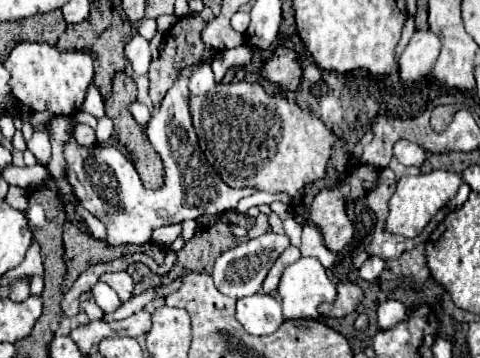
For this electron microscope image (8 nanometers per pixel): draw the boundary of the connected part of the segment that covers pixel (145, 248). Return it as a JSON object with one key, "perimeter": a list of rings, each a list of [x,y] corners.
{"perimeter":[[[66,223],[64,225],[64,261],[68,267],[66,279],[62,283],[62,291],[68,291],[72,287],[72,283],[76,281],[76,277],[88,269],[88,265],[100,263],[100,261],[112,261],[124,255],[132,255],[132,253],[150,253],[154,255],[154,245],[148,241],[144,245],[118,245],[112,247],[102,239],[92,237],[88,231],[82,231],[76,223]]]}

